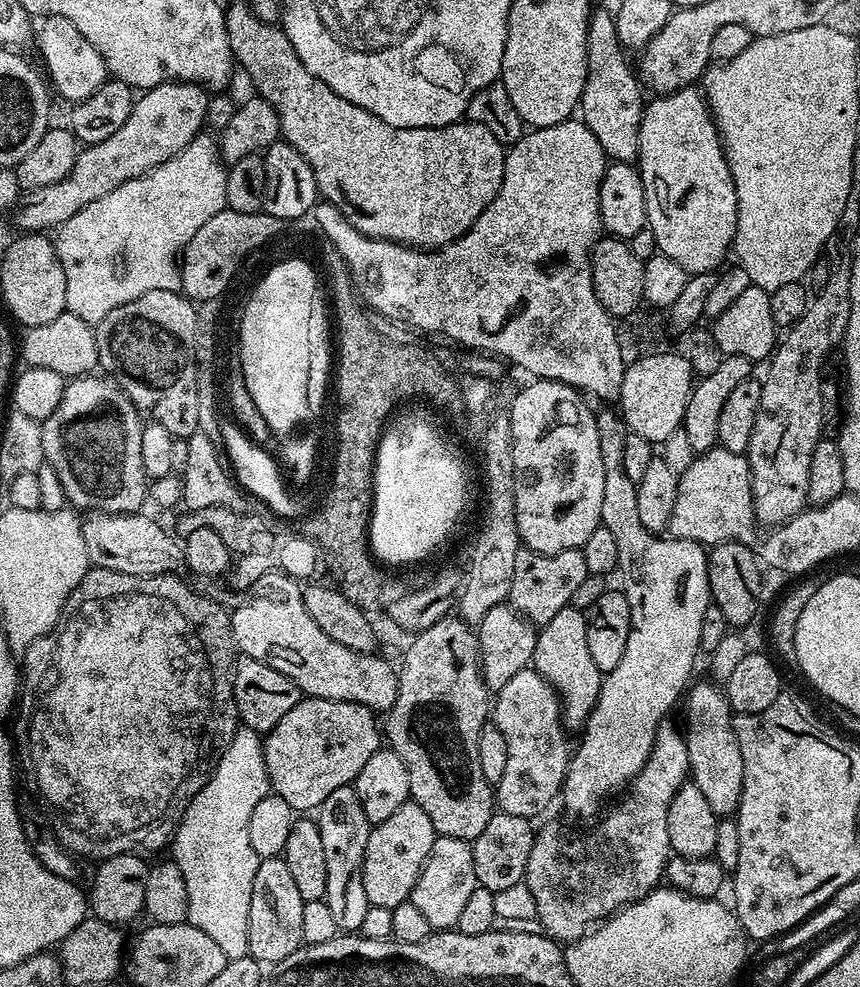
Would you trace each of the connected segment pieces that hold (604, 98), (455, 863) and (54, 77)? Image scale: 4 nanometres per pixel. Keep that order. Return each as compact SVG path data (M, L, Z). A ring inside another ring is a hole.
M597 7L588 20L586 34L588 77L582 90L579 115L589 130L602 142L604 155L612 162L632 162L640 155L640 127L646 103L641 81L628 65L629 53L620 45L616 18L611 11Z
M437 835L410 899L434 930L452 930L462 915L466 901L470 899L470 894L474 894L477 886L471 843L462 838Z
M49 16L41 19L39 24L34 42L40 46L40 54L44 58L42 66L55 95L59 99L61 96L62 99L68 100L67 102L90 98L90 94L94 94L94 90L98 90L98 86L102 86L110 76L102 54L98 54L98 50L90 46L86 34L80 33L78 26L74 26L74 22L66 18Z

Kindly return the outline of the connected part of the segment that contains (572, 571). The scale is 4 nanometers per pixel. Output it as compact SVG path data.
M523 546L515 555L514 580L508 600L516 611L537 626L543 626L558 614L558 610L569 607L574 590L588 577L586 558L579 548L562 550L558 554L538 554Z

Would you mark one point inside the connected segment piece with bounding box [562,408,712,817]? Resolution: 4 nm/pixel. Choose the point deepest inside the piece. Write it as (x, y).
(666, 581)

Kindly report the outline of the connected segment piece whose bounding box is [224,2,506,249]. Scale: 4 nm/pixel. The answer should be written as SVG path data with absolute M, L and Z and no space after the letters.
M244 2L227 5L224 21L235 63L250 73L256 95L274 106L282 139L310 162L317 193L334 205L363 236L410 244L413 248L441 248L466 234L498 194L504 177L506 148L486 126L471 122L437 128L390 126L382 118L362 110L362 106L354 106L354 102L346 102L346 98L334 94L322 78L314 78L302 66L279 23L262 22Z

